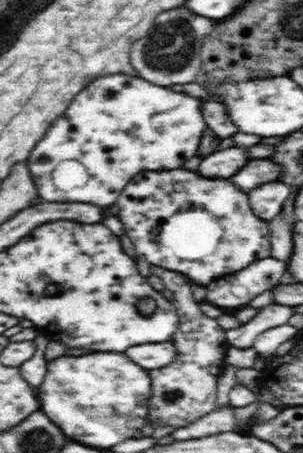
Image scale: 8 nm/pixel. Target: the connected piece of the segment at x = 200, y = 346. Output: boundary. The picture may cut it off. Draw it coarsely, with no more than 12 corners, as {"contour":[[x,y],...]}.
{"contour":[[148,263],[174,289],[180,329],[152,375],[149,417],[185,428],[215,410],[229,342],[190,281]]}

